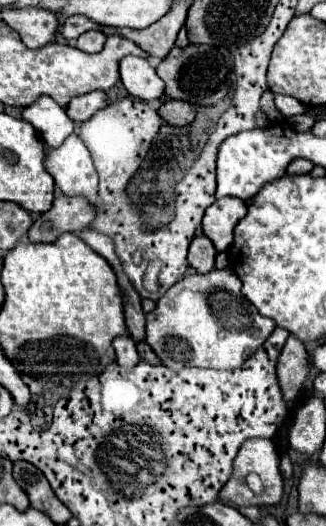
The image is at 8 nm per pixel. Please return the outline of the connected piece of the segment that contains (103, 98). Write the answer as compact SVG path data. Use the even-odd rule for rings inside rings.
M91 91L87 95L81 95L81 97L75 97L69 105L67 105L67 115L77 121L77 123L83 123L87 121L89 117L93 117L93 113L97 113L99 109L103 109L105 105L109 105L109 97L105 91Z

